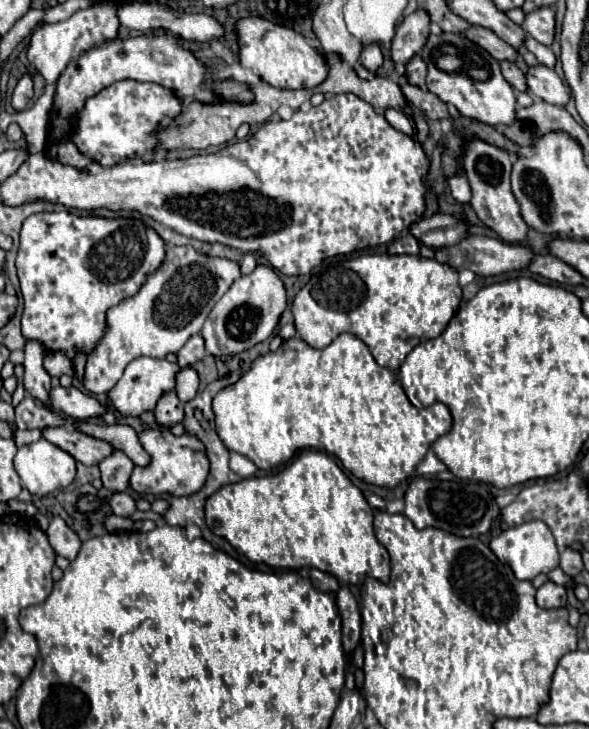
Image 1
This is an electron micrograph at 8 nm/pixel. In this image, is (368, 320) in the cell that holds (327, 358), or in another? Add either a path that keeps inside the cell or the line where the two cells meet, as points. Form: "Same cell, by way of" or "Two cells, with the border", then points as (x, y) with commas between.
Two cells, with the border (296, 337), (299, 337), (313, 348), (323, 349), (329, 346), (341, 334), (354, 334), (369, 347), (373, 358), (375, 358), (379, 365)

